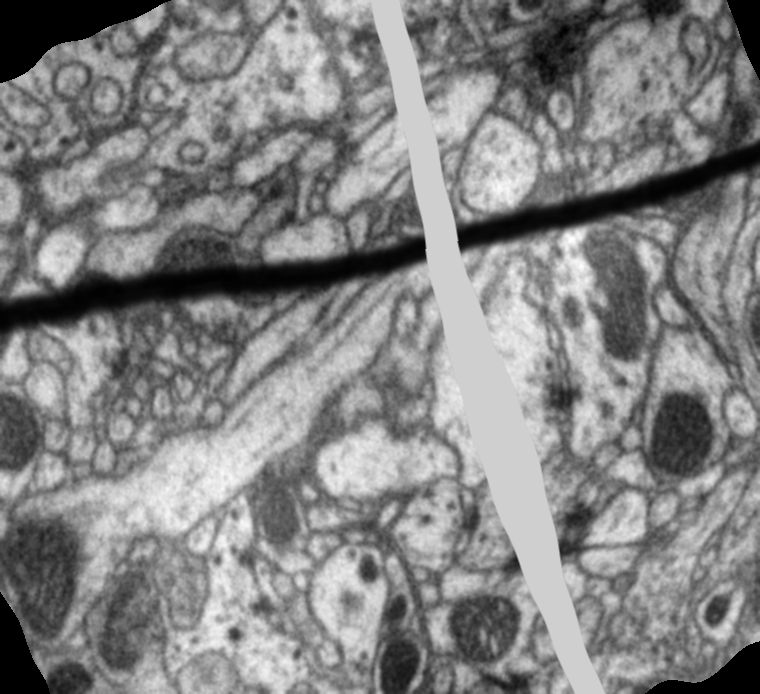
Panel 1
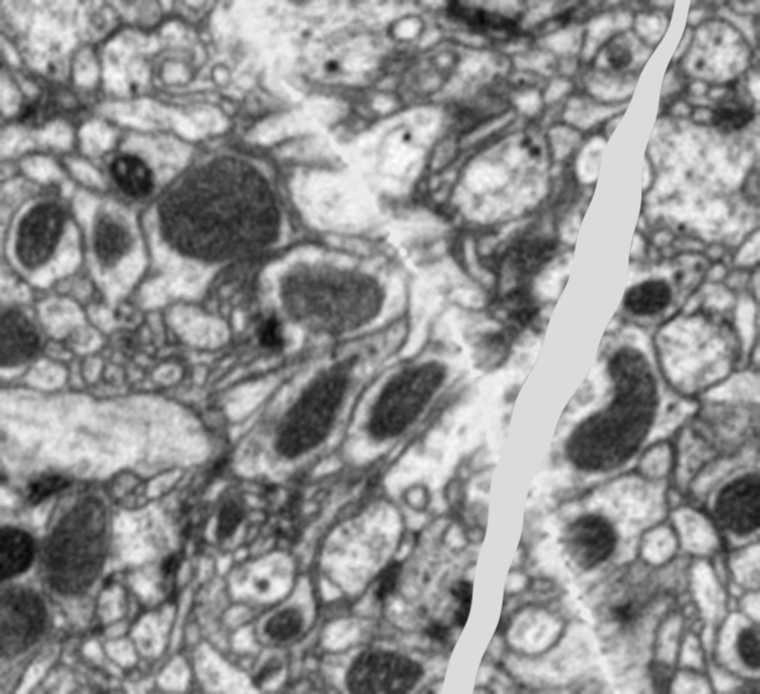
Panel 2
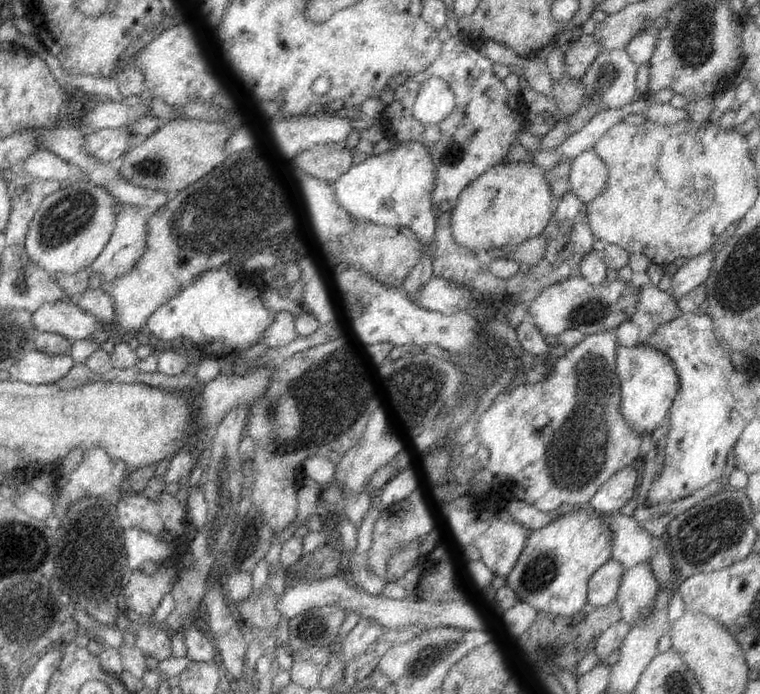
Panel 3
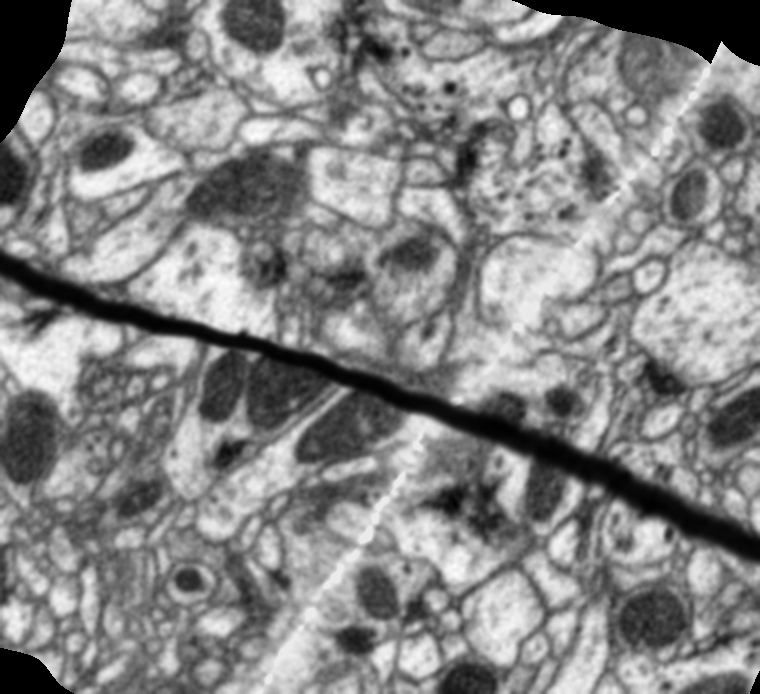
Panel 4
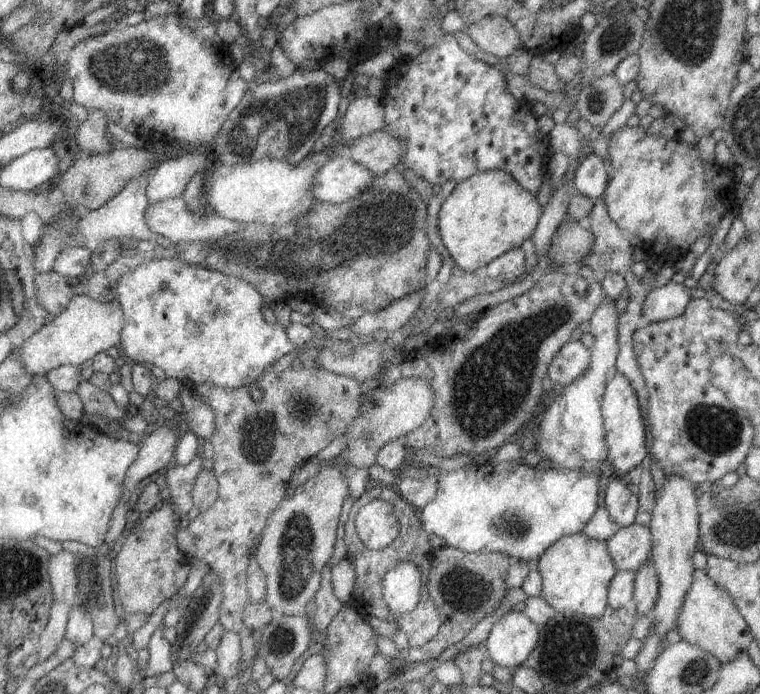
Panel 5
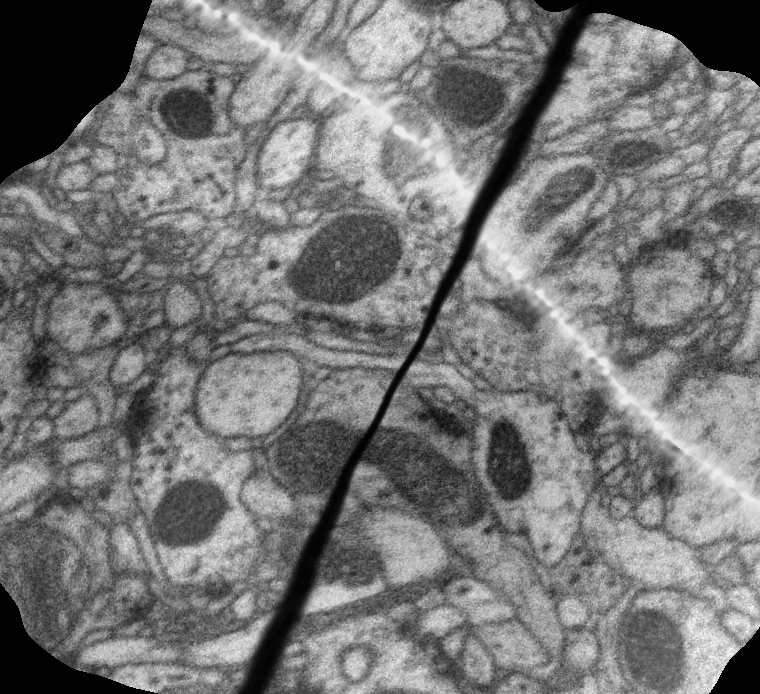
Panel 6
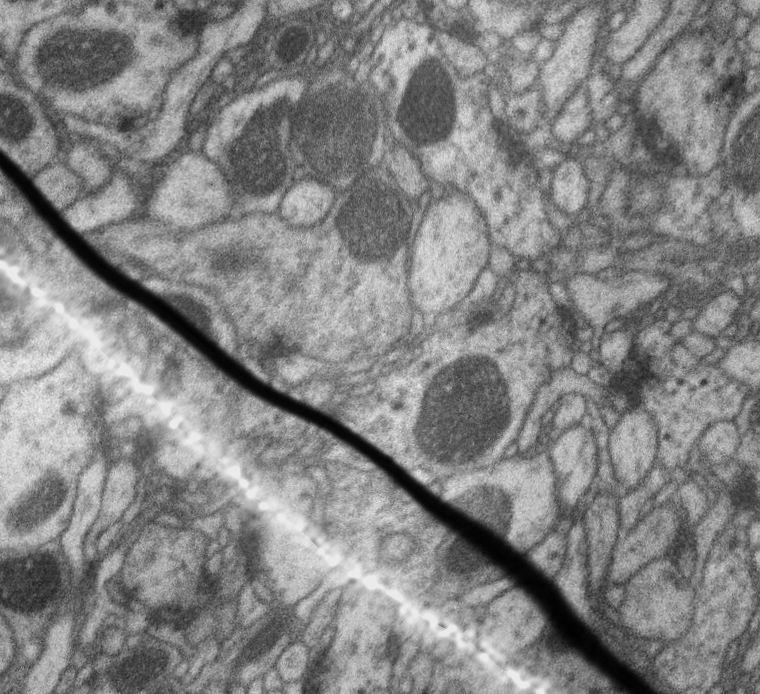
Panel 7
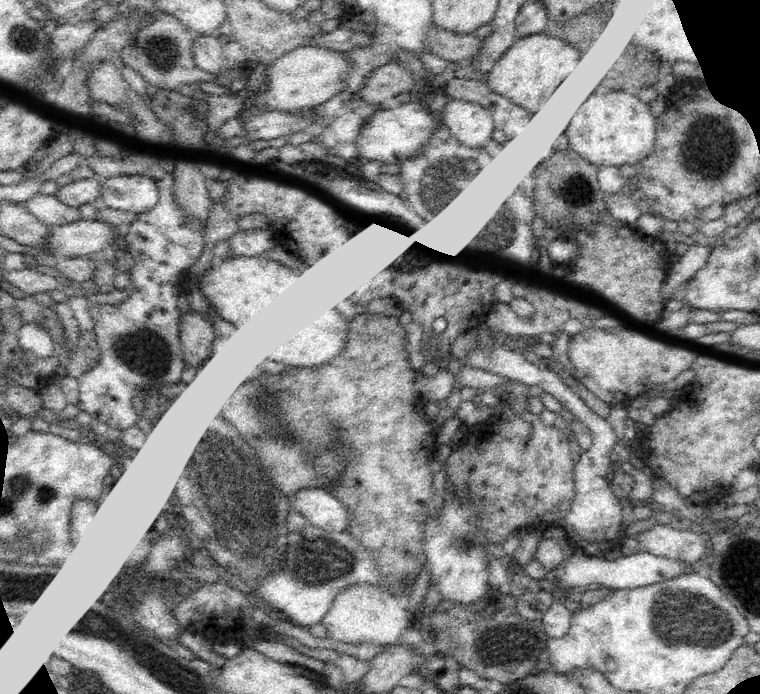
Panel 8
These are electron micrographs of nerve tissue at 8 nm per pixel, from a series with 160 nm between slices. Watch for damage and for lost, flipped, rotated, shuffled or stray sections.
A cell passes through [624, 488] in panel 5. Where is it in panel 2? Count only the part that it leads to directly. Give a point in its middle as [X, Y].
[657, 464]

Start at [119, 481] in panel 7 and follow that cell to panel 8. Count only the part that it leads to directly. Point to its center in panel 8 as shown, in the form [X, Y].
[688, 546]

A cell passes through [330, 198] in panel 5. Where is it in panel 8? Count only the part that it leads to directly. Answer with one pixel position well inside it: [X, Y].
[317, 507]

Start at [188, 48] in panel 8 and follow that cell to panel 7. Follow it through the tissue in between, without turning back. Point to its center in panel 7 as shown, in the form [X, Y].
[716, 315]

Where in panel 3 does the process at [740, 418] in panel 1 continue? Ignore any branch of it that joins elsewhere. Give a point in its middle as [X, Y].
[602, 587]

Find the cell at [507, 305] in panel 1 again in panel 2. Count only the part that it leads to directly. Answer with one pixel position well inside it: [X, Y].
[430, 462]

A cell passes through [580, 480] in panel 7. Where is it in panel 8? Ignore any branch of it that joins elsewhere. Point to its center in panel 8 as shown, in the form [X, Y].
[393, 136]

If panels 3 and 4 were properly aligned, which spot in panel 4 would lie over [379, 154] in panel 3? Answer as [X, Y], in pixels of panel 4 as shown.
[461, 184]

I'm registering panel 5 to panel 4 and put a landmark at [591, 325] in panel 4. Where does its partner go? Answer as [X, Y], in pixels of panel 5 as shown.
[567, 241]

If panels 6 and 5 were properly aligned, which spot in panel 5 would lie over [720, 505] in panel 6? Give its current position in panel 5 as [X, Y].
[20, 425]

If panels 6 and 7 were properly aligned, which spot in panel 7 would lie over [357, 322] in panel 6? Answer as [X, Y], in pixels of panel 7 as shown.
[424, 365]

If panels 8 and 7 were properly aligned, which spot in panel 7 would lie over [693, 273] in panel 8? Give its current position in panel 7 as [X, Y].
[379, 634]

